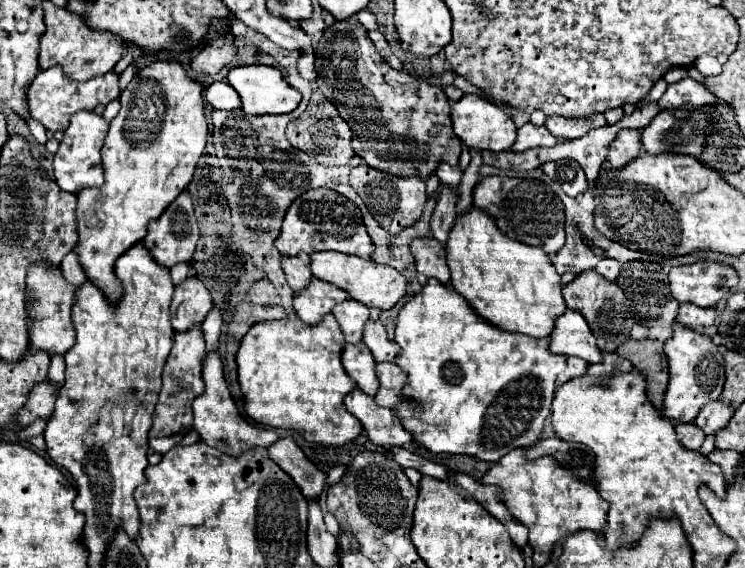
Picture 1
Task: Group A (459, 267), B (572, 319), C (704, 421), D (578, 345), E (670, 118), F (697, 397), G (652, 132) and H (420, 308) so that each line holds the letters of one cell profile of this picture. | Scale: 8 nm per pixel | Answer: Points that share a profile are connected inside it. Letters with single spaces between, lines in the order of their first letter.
A
B D
C
E G
F
H

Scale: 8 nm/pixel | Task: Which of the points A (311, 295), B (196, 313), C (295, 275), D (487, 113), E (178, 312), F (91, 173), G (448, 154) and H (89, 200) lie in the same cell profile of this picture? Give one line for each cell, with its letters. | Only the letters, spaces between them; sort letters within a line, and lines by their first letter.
A
B E
C
D
F
G
H

